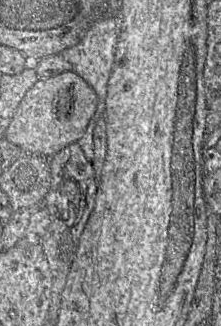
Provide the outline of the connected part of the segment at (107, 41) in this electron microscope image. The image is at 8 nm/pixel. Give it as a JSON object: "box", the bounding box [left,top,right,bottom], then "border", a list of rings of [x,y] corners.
{"box":[59,16,120,161],"border":[[[106,16],[96,21],[79,43],[59,53],[72,64],[72,71],[82,77],[94,89],[98,97],[95,114],[90,120],[84,136],[78,140],[78,144],[90,161],[92,161],[94,157],[93,131],[96,122],[100,117],[105,117],[108,81],[115,60],[119,30],[120,23],[117,16]]]}

